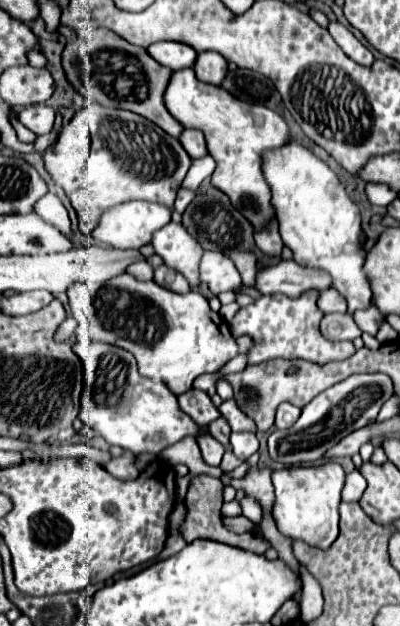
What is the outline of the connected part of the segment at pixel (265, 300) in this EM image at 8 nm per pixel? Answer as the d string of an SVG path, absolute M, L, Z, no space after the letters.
M307 290L299 298L289 298L283 294L261 296L255 304L241 308L235 318L229 322L231 332L245 332L257 344L249 350L249 364L261 364L269 360L309 360L315 364L329 364L337 360L347 360L355 354L355 346L351 342L329 342L319 332L319 322L325 316L317 308L319 290Z

